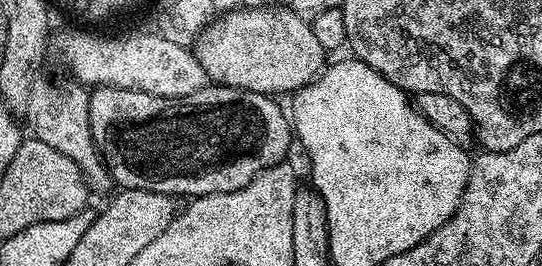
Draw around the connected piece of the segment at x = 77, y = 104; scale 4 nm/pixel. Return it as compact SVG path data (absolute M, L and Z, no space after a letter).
M38 79L34 83L24 115L25 123L28 123L32 136L48 144L49 147L56 148L77 163L87 181L88 188L94 194L95 192L105 193L110 188L112 190L113 182L95 147L92 129L89 127L90 90L73 79L66 80L57 83Z

